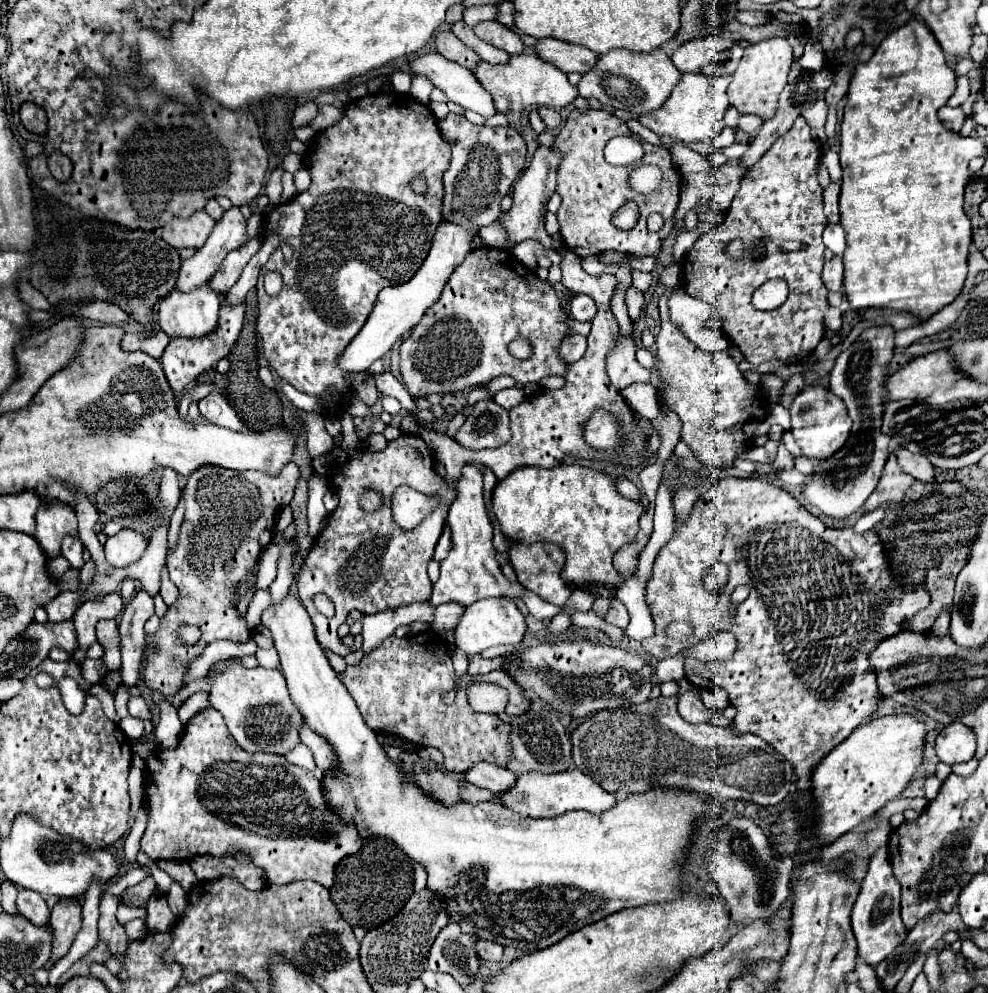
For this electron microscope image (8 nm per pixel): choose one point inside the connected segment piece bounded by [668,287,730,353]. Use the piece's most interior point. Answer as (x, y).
(689, 314)

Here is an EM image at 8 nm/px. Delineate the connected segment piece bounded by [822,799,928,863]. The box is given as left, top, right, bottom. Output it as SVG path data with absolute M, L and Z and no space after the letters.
M894 799L883 807L870 821L862 821L852 831L842 835L838 841L826 845L822 849L822 863L830 863L836 857L842 857L848 851L854 851L858 859L870 859L880 847L888 845L888 837L892 831L890 817L908 807L922 811L928 805L928 799Z

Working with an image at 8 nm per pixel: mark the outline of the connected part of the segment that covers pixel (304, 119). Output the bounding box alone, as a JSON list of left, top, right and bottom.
[294,101,318,129]

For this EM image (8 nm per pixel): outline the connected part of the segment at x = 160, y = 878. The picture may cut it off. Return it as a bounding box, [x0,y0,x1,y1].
[150,865,172,893]

